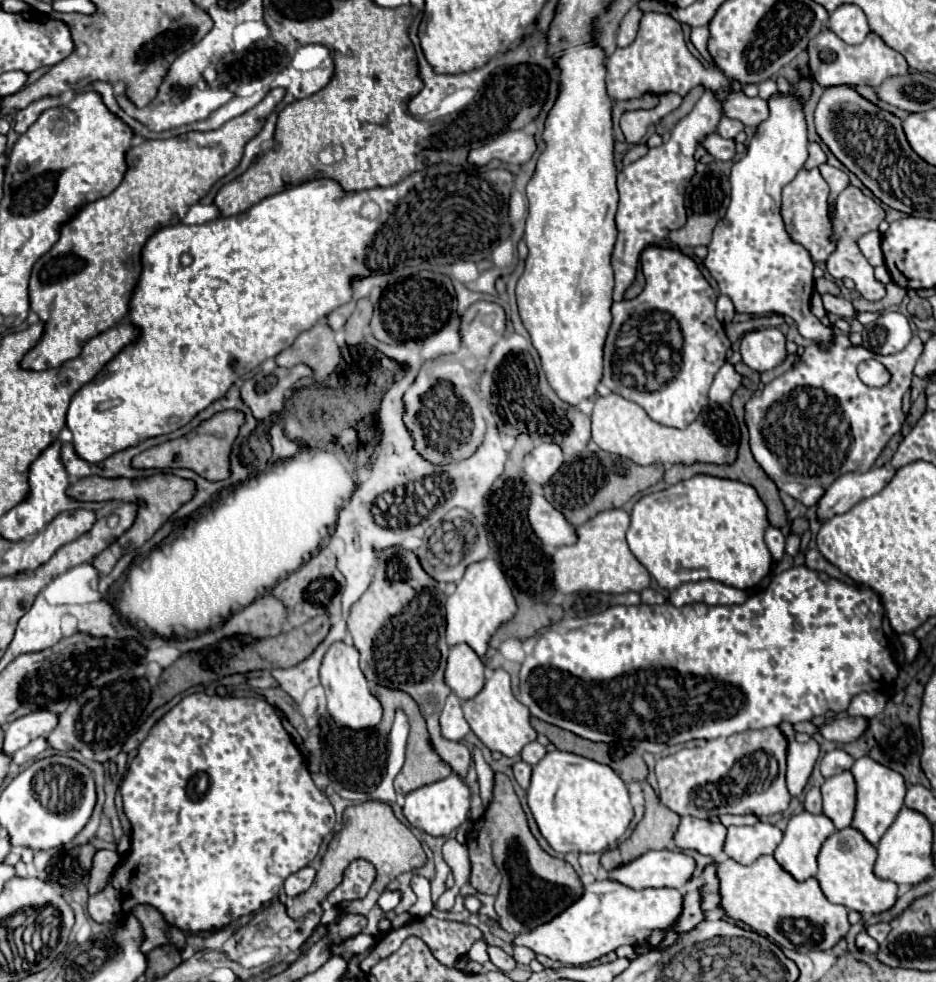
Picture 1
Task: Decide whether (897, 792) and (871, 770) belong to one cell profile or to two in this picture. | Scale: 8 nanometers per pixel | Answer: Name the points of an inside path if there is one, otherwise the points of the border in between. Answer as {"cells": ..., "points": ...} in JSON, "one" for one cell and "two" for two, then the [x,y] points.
{"cells":"one","points":[[885,780]]}

